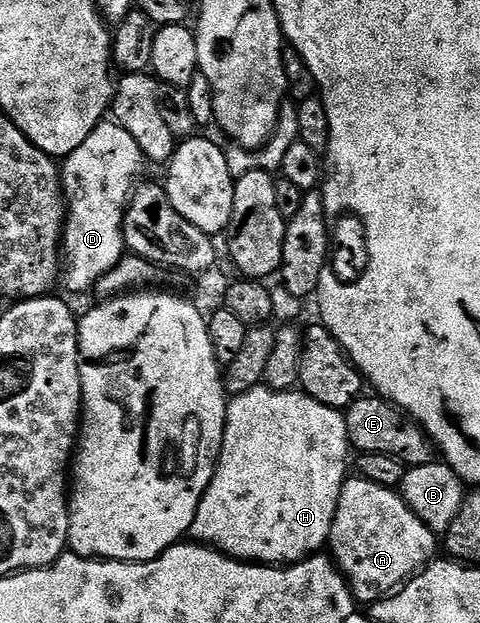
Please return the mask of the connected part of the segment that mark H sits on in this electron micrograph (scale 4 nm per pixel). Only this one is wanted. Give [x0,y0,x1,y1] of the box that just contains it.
[188,385,352,565]

